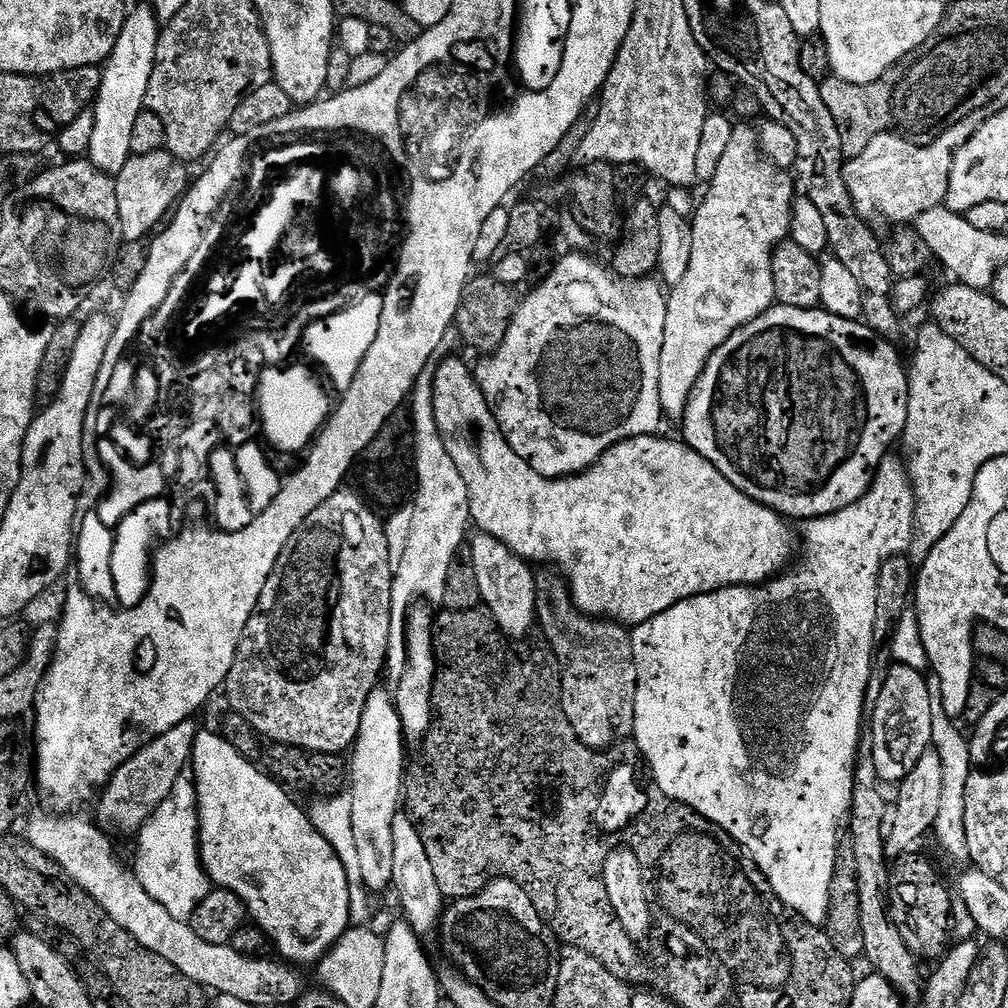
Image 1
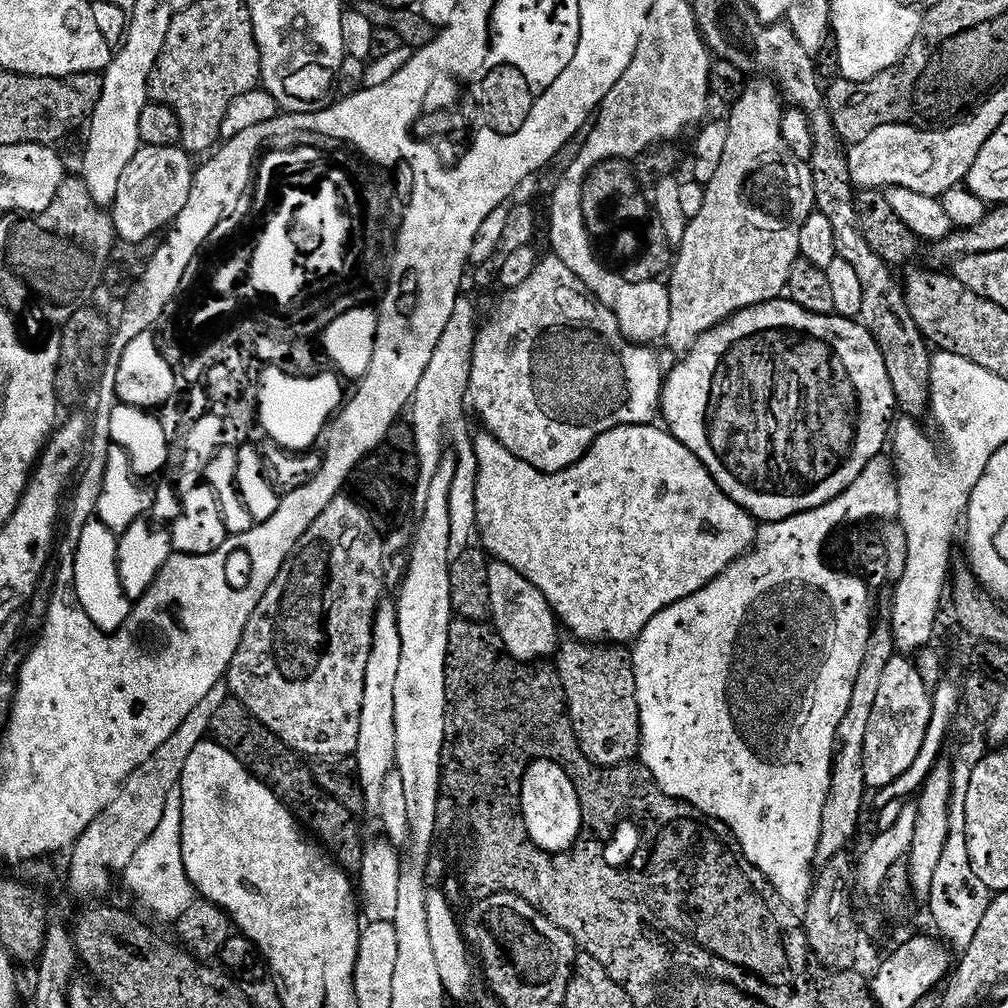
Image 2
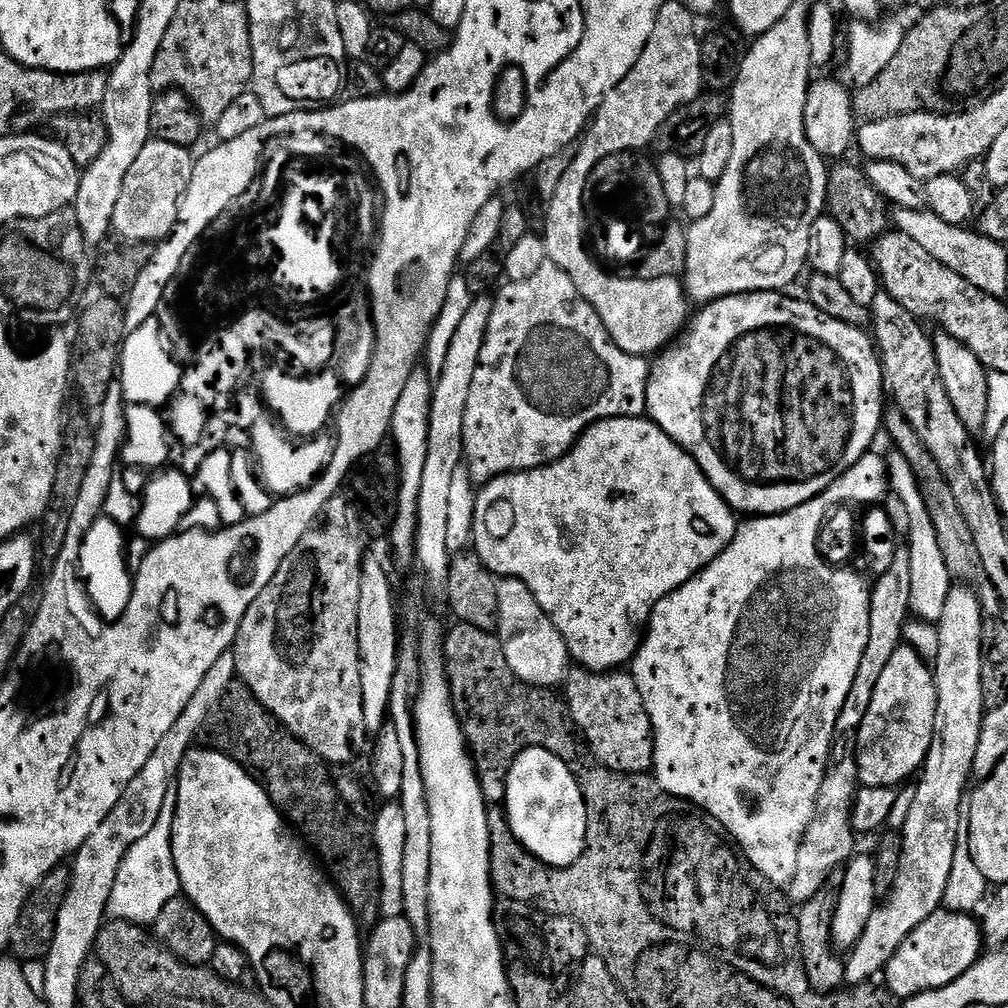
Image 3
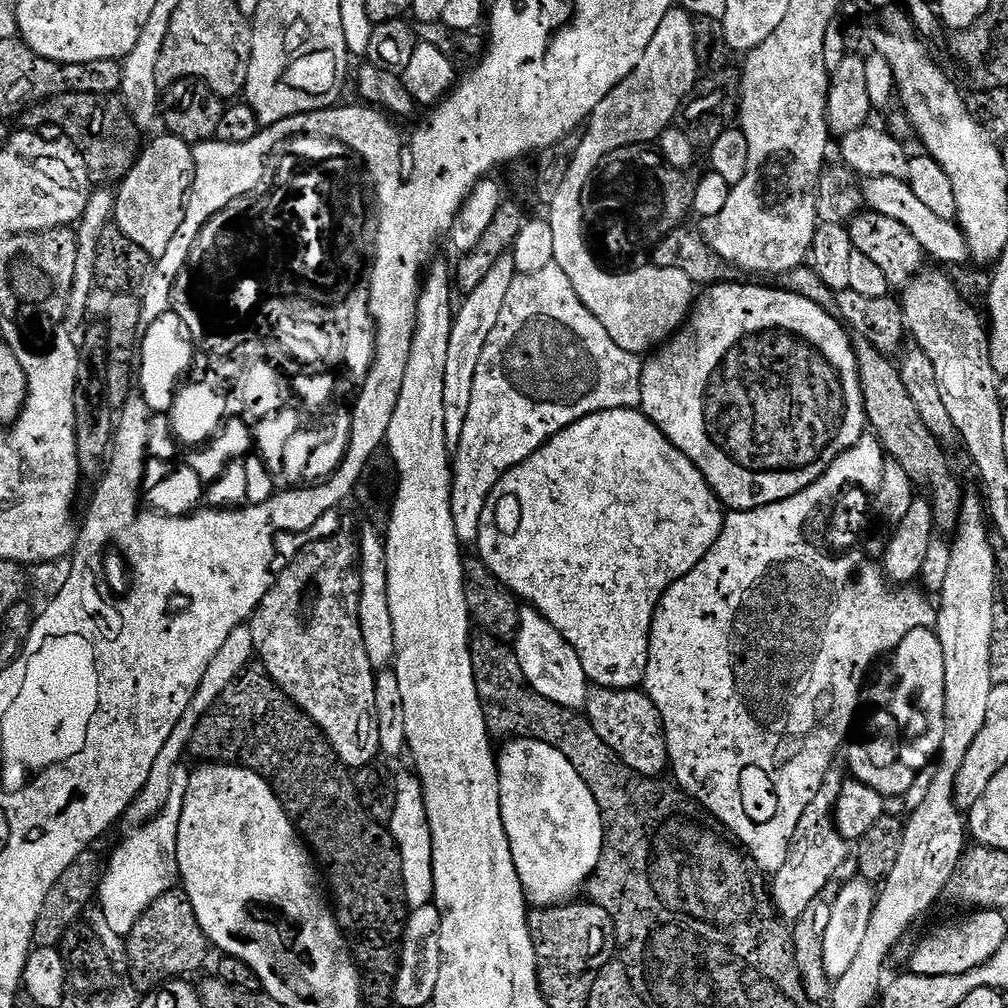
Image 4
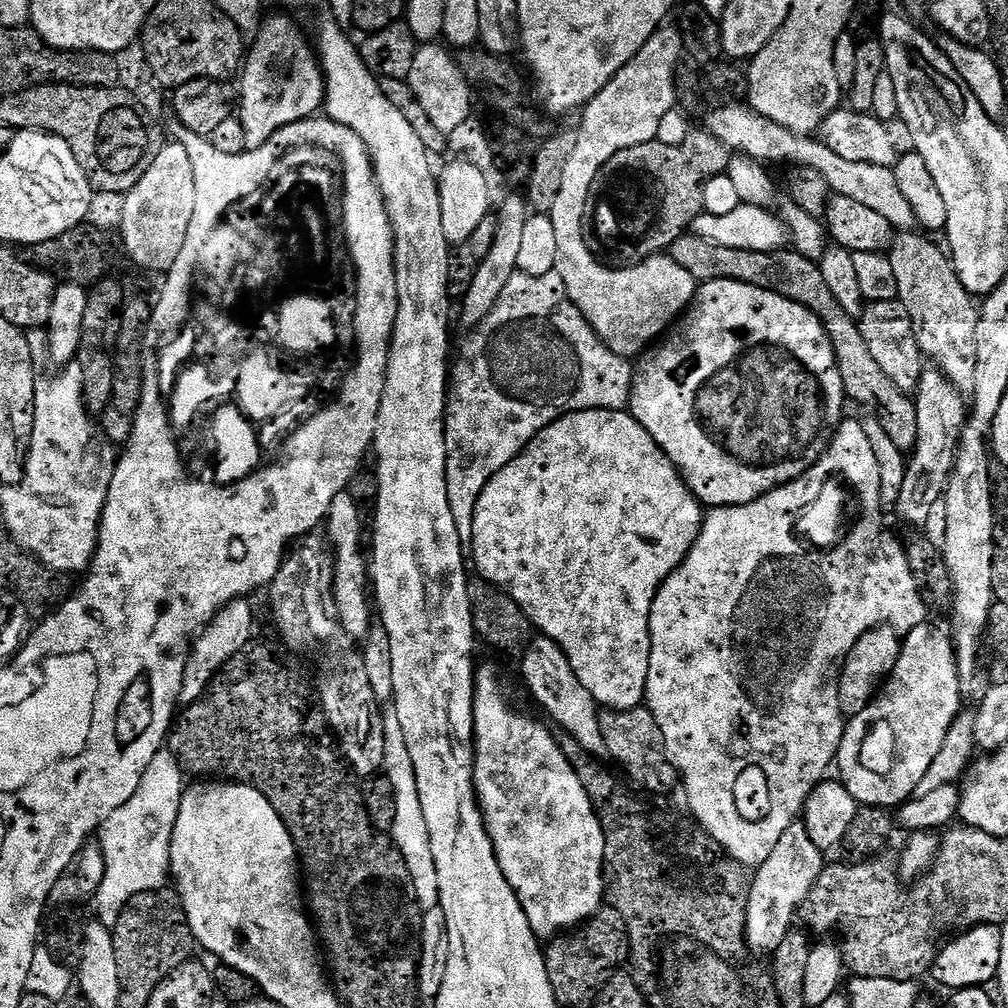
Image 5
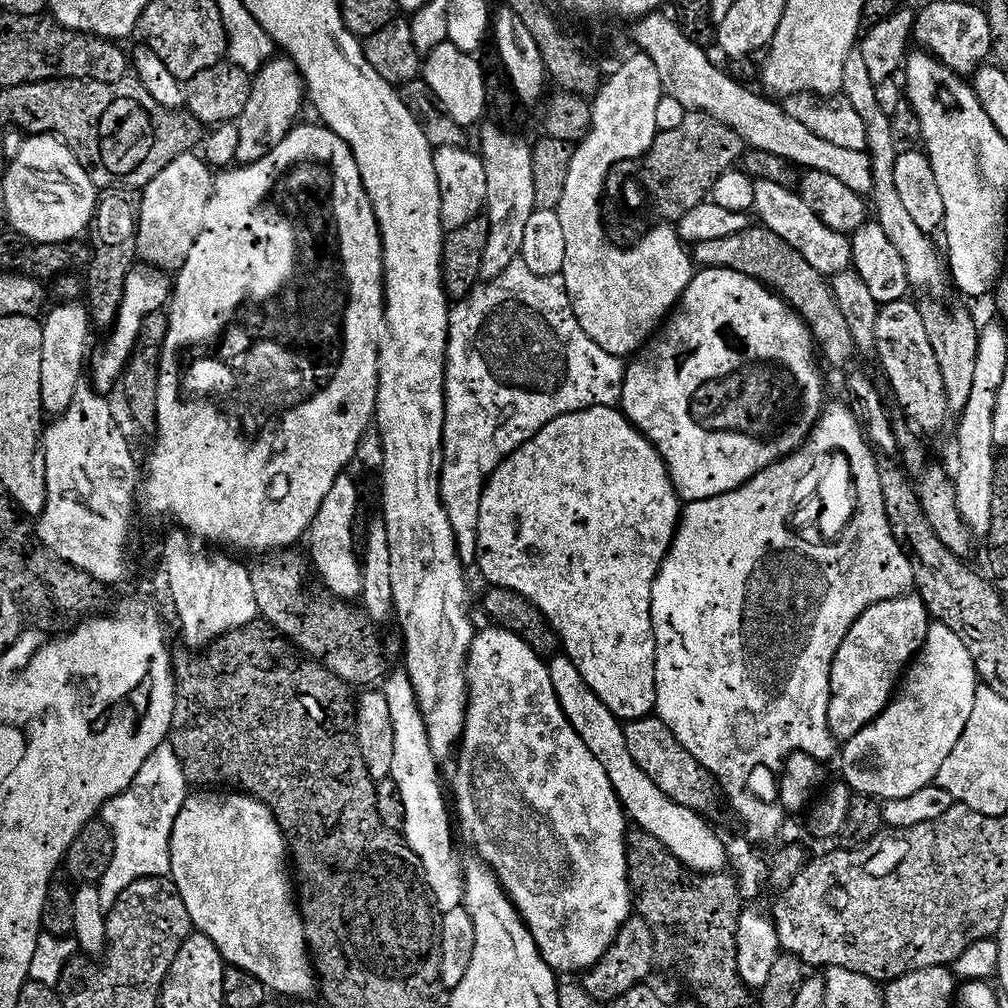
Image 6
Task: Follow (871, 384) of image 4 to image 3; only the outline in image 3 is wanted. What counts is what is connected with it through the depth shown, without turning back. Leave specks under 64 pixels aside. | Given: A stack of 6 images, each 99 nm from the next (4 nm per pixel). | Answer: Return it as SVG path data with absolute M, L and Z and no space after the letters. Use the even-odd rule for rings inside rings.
M899 410L889 411L885 415L883 427L886 429L886 436L888 432L889 438L896 443L895 451L902 453L907 458L908 464L916 474L916 479L921 483L930 520L934 526L934 532L938 534L938 547L942 549L942 558L946 558L946 570L950 570L953 581L963 582L968 586L974 585L976 597L980 599L985 617L999 617L1002 605L998 598L998 590L994 590L992 583L984 579L982 558L978 558L978 546L974 546L974 534L970 534L970 525L966 523L966 517L962 514L962 509L958 506L958 501L954 498L954 493L950 490L938 462L928 453L922 438L914 430L914 426ZM975 580L978 580L977 584L974 583Z

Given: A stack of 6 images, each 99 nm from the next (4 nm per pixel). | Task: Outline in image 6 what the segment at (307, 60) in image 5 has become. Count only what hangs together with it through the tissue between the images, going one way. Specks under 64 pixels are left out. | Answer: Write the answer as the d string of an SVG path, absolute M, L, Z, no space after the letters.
M287 58L271 59L255 74L250 102L246 102L246 110L240 115L238 129L241 137L235 163L243 166L266 158L266 154L270 154L270 150L274 150L274 146L297 127L303 104L306 104L304 77L297 70L296 63Z

